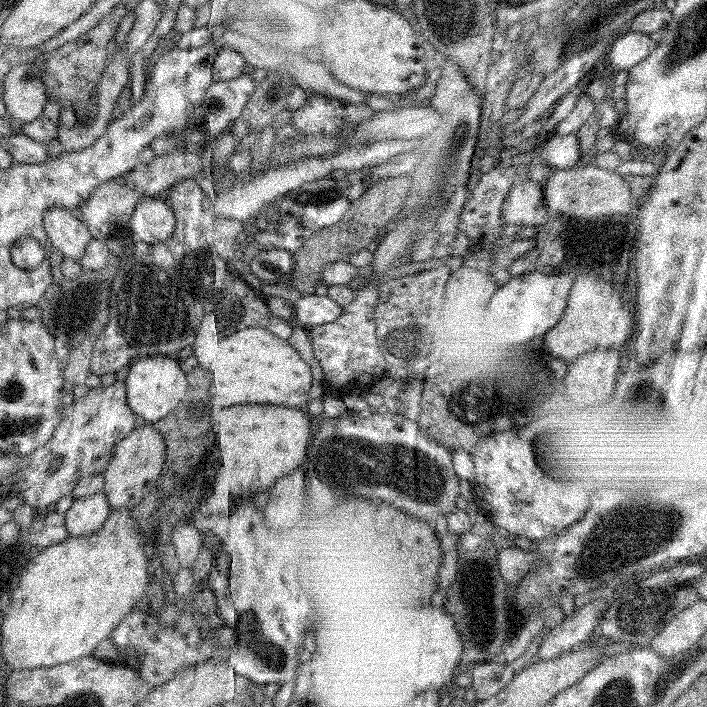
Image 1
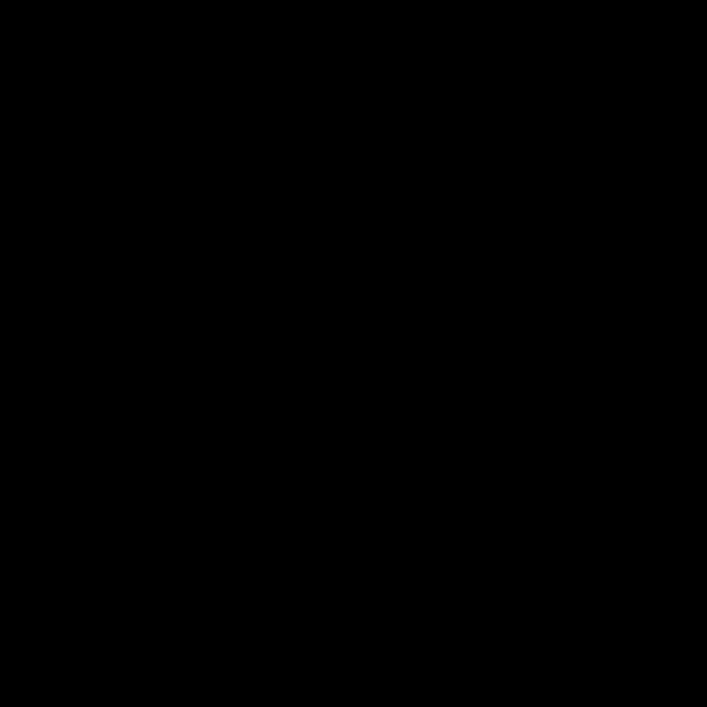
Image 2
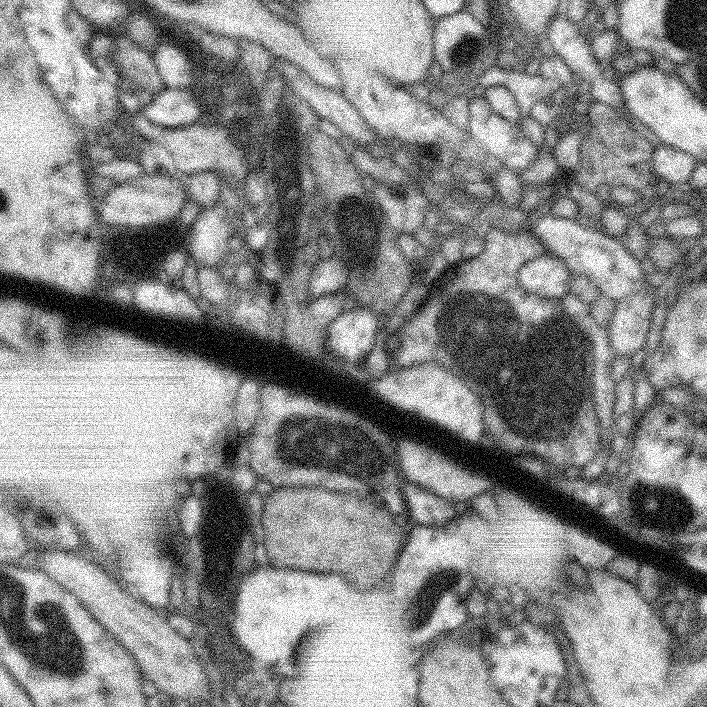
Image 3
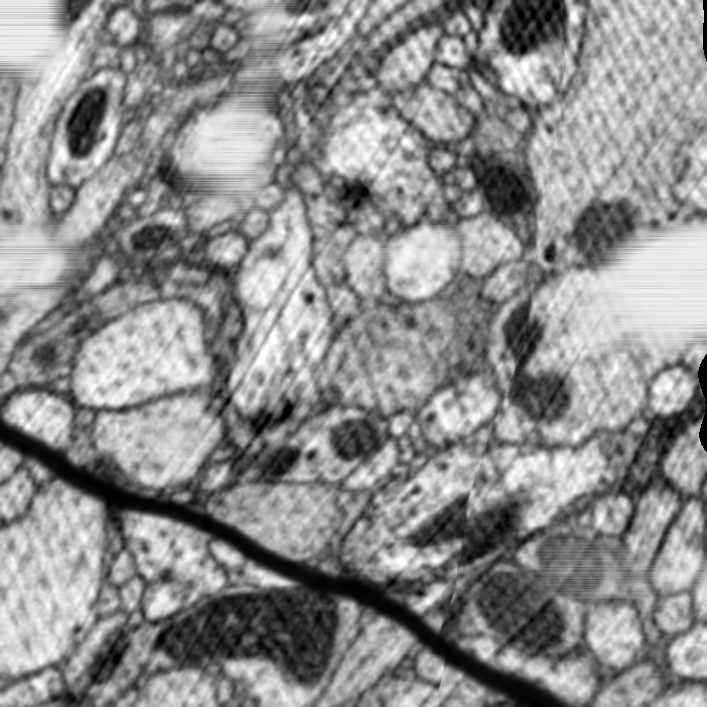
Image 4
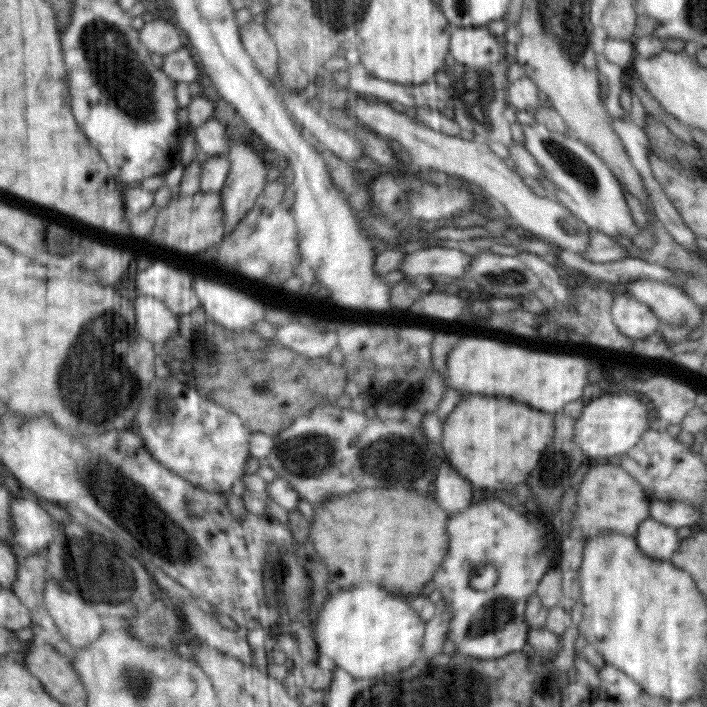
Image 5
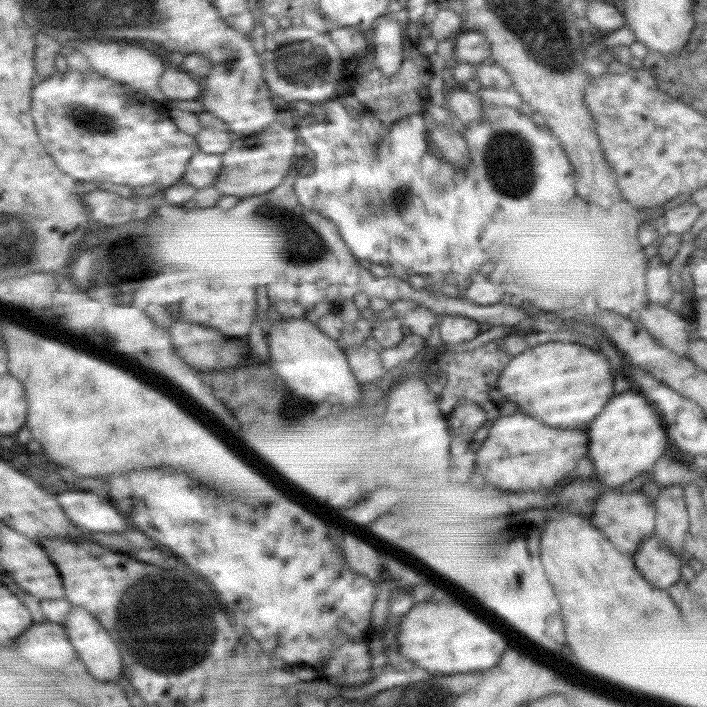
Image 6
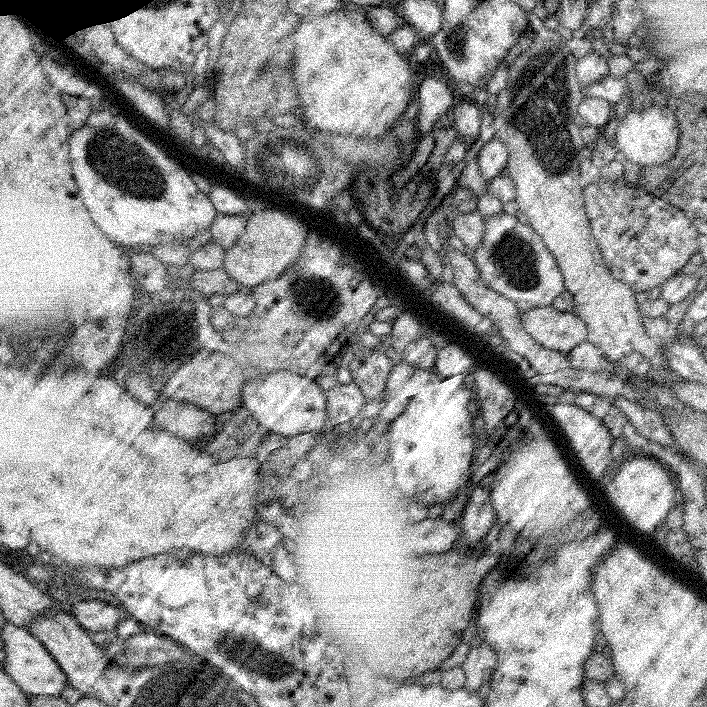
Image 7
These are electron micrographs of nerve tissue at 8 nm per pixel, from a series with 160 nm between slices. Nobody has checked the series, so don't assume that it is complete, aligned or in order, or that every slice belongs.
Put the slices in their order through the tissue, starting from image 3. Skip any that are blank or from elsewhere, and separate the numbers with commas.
3, 1, 5, 4, 7, 6

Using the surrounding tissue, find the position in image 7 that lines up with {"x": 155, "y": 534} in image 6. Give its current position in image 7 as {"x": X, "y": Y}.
{"x": 170, "y": 628}

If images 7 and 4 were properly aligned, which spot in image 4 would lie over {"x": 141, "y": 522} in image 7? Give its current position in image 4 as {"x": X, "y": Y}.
{"x": 545, "y": 415}

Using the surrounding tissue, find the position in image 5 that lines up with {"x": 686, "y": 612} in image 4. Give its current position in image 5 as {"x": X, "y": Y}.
{"x": 7, "y": 613}

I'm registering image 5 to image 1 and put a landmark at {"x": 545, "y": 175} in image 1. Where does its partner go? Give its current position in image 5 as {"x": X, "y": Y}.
{"x": 214, "y": 198}

